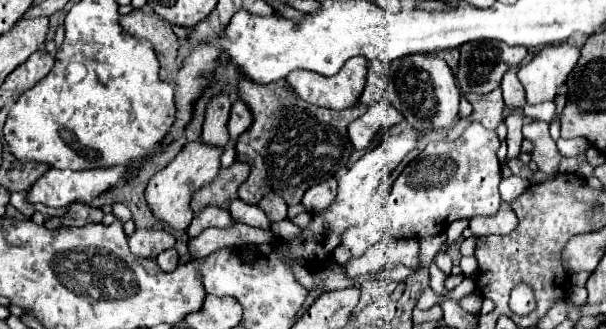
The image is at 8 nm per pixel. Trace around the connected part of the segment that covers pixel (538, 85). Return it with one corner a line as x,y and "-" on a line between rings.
558,43
544,47
532,63
518,71
518,79
526,89
526,103
538,105
552,101
558,89
566,83
568,73
574,69
580,57
578,47
570,43

